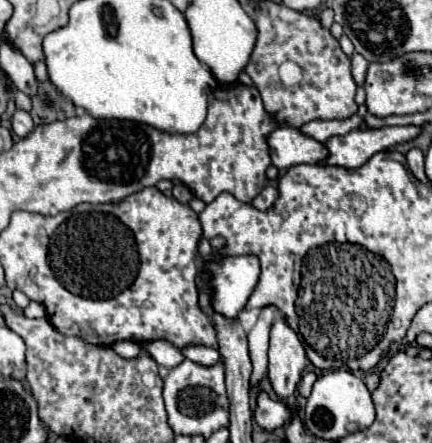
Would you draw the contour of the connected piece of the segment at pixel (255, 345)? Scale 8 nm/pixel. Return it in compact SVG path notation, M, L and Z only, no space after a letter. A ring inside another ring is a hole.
M264 307L260 319L256 321L254 329L248 333L248 345L250 345L250 359L252 359L252 389L260 387L260 381L266 377L266 367L268 367L268 333L278 317L276 307Z

